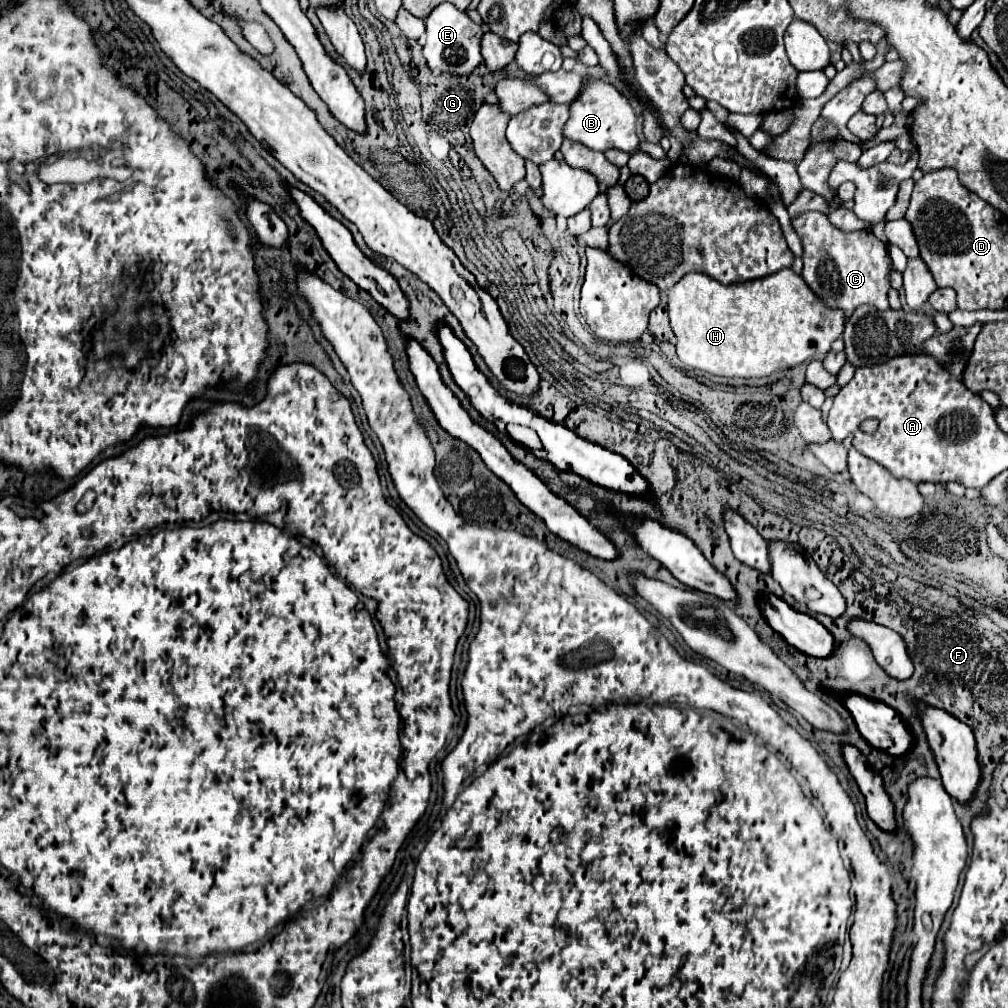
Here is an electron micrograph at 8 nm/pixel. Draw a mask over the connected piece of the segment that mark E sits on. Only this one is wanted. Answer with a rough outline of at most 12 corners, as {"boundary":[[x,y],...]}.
{"boundary":[[444,2],[426,18],[432,70],[464,74],[482,62],[482,28]]}

